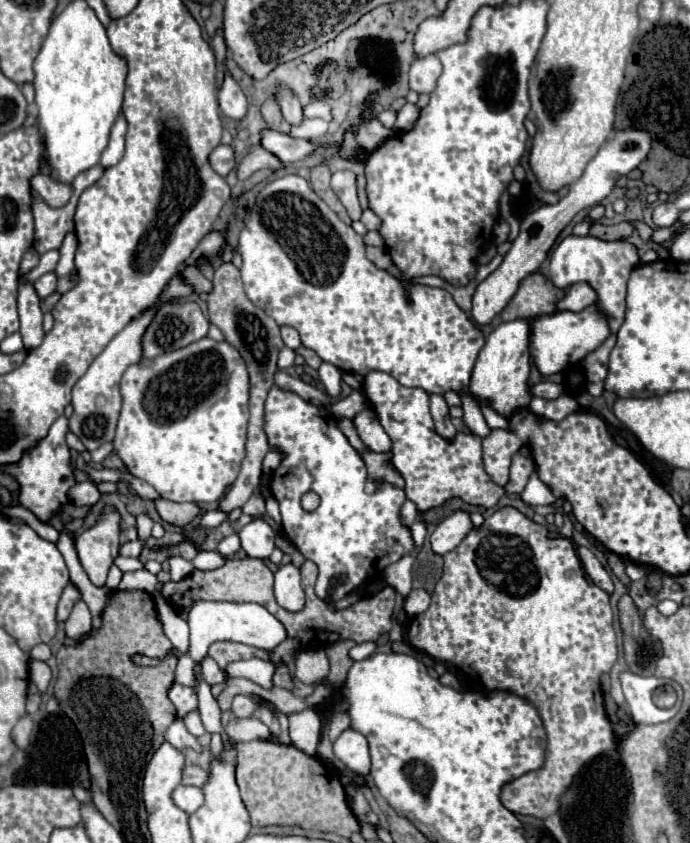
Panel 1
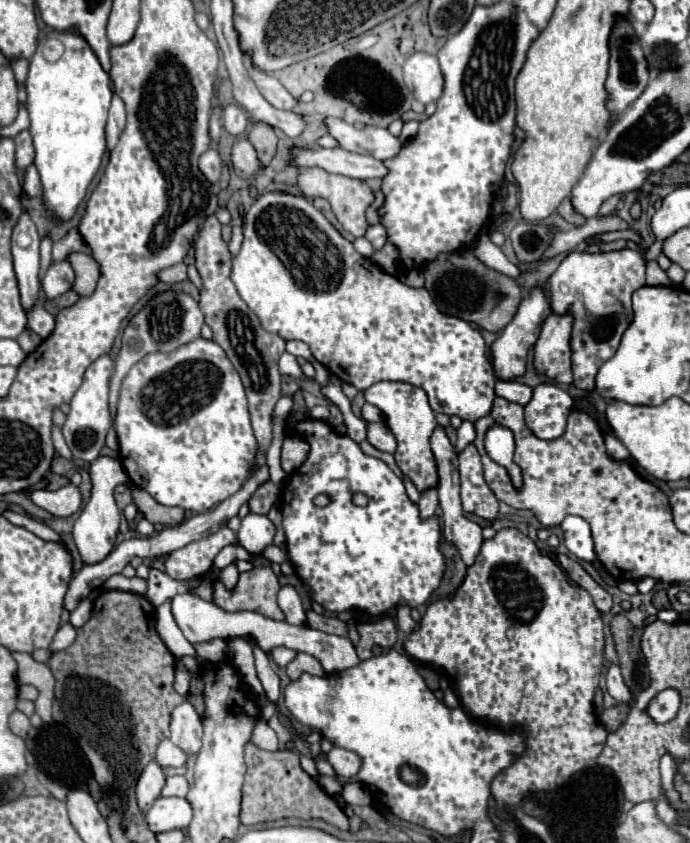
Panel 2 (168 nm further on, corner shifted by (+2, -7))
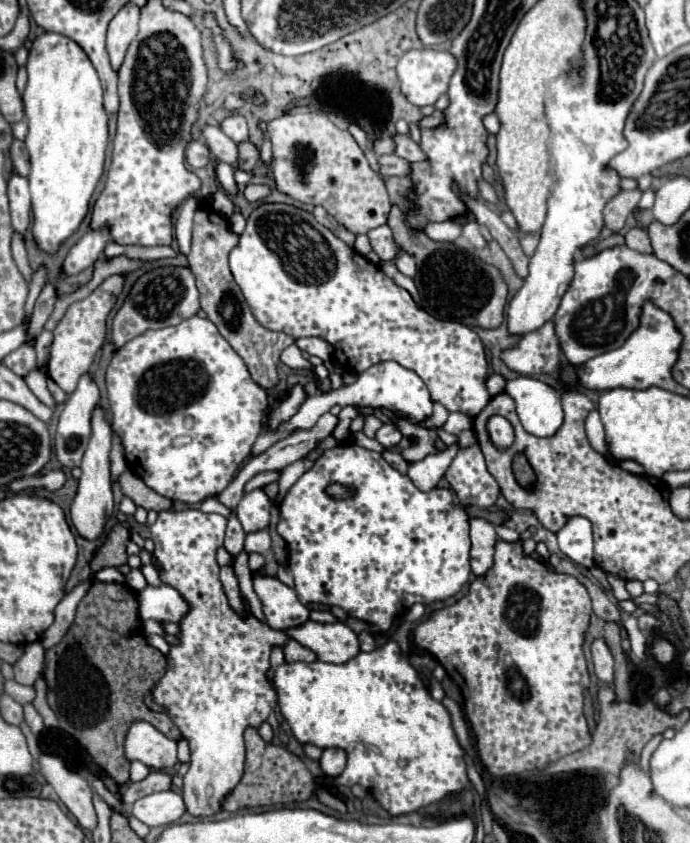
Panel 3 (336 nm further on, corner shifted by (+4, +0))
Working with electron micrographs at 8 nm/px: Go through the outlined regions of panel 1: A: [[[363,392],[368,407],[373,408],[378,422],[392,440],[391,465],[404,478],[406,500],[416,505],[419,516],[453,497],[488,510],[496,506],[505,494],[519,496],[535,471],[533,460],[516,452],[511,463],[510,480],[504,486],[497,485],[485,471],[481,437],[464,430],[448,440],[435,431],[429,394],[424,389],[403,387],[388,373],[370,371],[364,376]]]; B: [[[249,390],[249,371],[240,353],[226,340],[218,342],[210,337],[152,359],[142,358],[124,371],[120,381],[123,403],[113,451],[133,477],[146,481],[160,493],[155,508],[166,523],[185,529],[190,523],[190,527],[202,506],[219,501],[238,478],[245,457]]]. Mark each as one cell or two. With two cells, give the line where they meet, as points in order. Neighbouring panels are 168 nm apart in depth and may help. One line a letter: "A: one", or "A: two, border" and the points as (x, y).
A: one
B: two, border (161, 498), (175, 501), (191, 501), (202, 505)

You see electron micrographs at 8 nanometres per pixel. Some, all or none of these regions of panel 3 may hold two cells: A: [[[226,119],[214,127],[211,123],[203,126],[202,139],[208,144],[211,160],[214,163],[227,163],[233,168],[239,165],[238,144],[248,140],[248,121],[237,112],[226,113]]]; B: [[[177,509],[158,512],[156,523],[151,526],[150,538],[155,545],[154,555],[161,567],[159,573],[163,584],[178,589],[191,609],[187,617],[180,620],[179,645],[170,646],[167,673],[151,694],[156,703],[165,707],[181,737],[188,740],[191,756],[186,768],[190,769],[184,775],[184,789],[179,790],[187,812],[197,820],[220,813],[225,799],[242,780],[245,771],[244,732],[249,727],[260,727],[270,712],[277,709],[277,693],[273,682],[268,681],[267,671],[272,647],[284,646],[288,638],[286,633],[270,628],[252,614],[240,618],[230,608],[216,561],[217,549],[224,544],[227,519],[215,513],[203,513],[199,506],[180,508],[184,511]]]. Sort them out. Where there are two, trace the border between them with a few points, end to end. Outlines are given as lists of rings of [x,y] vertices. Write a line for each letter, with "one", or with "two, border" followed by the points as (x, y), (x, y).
A: two, border (217, 123), (219, 128), (237, 144)
B: one

